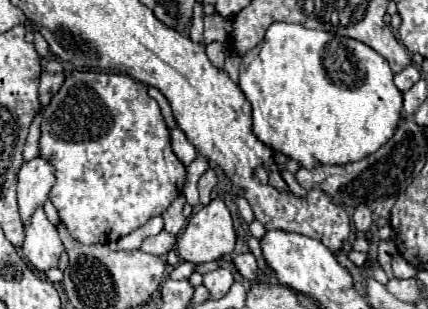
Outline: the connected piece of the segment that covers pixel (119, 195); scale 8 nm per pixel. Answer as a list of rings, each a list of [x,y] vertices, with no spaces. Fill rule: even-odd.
[[[71,72],[43,112],[39,148],[41,156],[55,166],[57,180],[49,198],[69,234],[81,244],[115,242],[141,228],[149,218],[163,214],[185,184],[185,166],[171,150],[157,102],[147,94],[145,84],[127,74]]]

